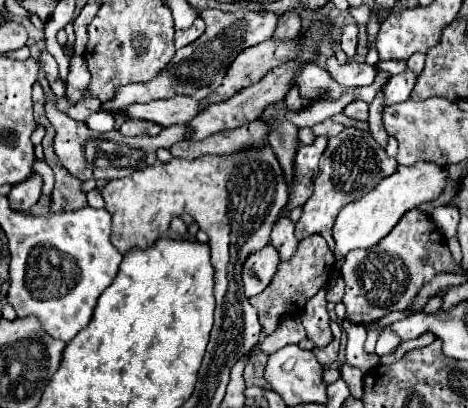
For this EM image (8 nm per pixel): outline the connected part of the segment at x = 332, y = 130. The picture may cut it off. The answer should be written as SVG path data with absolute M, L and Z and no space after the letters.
M327 118L327 120L319 122L319 124L315 124L311 130L313 130L313 136L325 136L325 138L333 138L333 136L337 136L337 134L339 134L343 128L345 128L343 124L333 122L331 118Z

